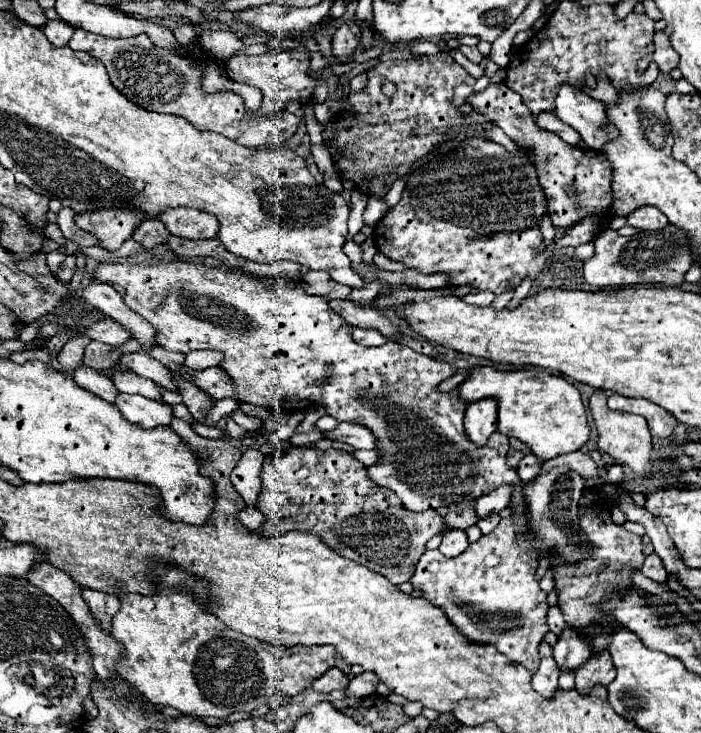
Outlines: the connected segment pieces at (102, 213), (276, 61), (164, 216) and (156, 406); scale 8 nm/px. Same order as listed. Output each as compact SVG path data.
M109 207L87 211L75 215L77 227L93 233L99 239L99 245L107 251L117 251L123 241L131 239L141 221L145 221L145 213L129 207Z
M267 51L263 55L235 55L227 61L227 75L239 83L259 87L263 91L263 103L257 115L275 115L285 109L287 101L309 101L313 95L315 79L307 75L309 55L303 51Z
M173 207L159 215L159 221L169 229L171 235L185 239L213 239L219 233L219 221L199 209Z
M117 393L115 407L121 411L121 415L129 423L137 423L141 427L159 427L169 425L173 419L171 407L161 401L151 401L141 395L129 395L129 393Z

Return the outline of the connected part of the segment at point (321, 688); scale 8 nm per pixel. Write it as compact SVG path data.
M331 667L325 675L321 675L319 679L315 679L309 687L311 687L313 691L319 691L319 693L331 693L331 691L335 691L335 689L343 689L347 683L349 683L347 675L345 675L341 669Z

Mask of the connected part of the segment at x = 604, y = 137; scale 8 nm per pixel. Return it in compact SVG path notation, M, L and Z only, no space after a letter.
M565 83L557 91L555 115L571 125L591 149L599 149L617 135L617 131L605 123L605 105Z

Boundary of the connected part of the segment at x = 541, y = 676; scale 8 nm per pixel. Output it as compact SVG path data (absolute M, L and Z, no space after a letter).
M541 641L539 657L541 657L541 665L539 665L537 673L533 675L533 689L549 699L553 695L553 691L559 689L559 685L557 685L559 667L557 667L557 663L553 663L553 651L551 651L549 643Z

